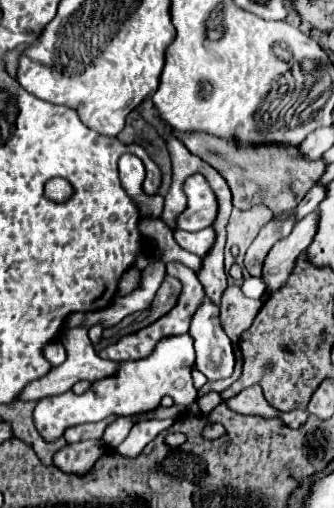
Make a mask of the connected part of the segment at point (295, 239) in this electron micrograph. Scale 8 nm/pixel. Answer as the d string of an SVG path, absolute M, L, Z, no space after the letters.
M316 212L308 214L306 218L296 222L292 232L286 238L282 238L280 242L276 242L272 246L272 250L268 252L262 274L260 274L260 280L266 282L268 296L282 288L282 284L288 280L288 276L294 268L296 258L310 246L314 232L316 232L316 220L318 220Z

